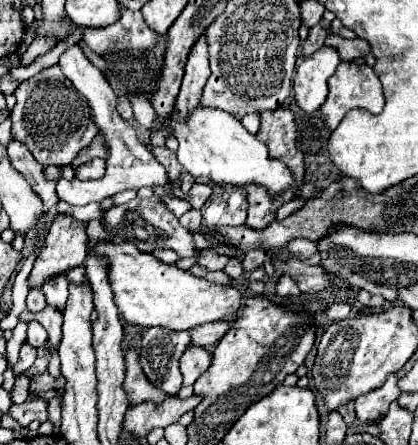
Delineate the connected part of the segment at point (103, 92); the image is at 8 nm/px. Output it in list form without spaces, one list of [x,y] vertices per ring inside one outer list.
[[[73,44],[69,46],[61,58],[59,58],[59,66],[63,70],[63,74],[73,82],[73,86],[89,100],[89,106],[91,106],[91,114],[93,114],[93,120],[99,128],[99,132],[105,136],[107,140],[107,150],[109,150],[109,158],[107,158],[107,172],[103,178],[99,180],[93,180],[93,182],[81,182],[77,178],[73,180],[65,180],[65,178],[59,178],[57,180],[57,196],[59,200],[71,204],[71,206],[85,206],[89,202],[101,202],[103,198],[109,198],[117,192],[123,192],[123,190],[139,190],[143,186],[151,186],[151,188],[157,188],[157,186],[165,186],[171,190],[171,182],[167,180],[167,174],[163,170],[163,166],[155,160],[155,156],[147,150],[147,146],[143,146],[137,136],[135,136],[135,130],[133,126],[129,126],[115,110],[115,102],[117,102],[117,96],[115,92],[111,90],[109,82],[105,80],[105,76],[101,74],[101,70],[97,66],[93,66],[87,56],[83,54],[83,50],[79,48],[79,44]]]

